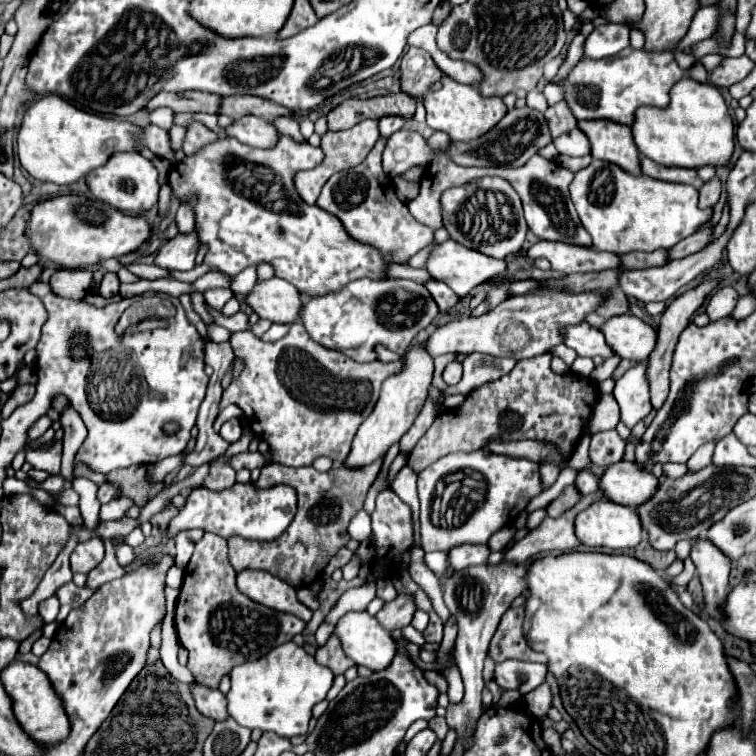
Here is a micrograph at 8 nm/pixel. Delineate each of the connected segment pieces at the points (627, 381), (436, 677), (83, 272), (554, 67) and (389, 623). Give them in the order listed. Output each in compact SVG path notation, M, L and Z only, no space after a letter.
M636 364L630 368L614 386L614 396L620 404L620 422L628 428L634 428L640 420L644 420L652 406L648 396L648 382L646 382L646 366Z
M422 670L424 677L433 685L438 687L440 693L446 693L448 683L445 678L436 671Z
M62 268L62 270L56 270L50 280L52 280L54 290L60 290L64 298L82 298L90 290L92 270L90 268L80 268L80 270Z
M561 53L556 58L552 59L550 62L546 63L543 68L544 77L548 80L552 80L554 74L557 74L560 66L566 58L566 53Z
M398 596L392 602L386 602L384 608L376 614L376 620L386 628L386 630L398 630L402 626L408 626L412 620L416 606L410 596Z

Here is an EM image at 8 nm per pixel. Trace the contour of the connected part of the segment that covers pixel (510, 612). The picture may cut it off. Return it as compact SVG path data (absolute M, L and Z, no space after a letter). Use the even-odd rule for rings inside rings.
M524 606L508 608L504 612L504 618L500 620L500 626L490 642L490 654L488 654L496 664L510 660L510 658L546 664L544 654L538 654L528 648L522 636L522 618L524 618Z

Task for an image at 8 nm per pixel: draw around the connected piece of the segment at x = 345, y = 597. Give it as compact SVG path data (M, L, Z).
M372 580L364 582L364 584L358 586L358 588L346 590L346 592L340 596L340 600L336 602L336 606L332 608L332 612L324 618L324 622L336 624L336 622L338 622L346 612L350 612L350 610L366 610L368 602L370 602L374 596L376 596L376 584L374 584Z

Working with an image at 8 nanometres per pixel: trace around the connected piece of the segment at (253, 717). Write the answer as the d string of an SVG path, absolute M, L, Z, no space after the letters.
M286 642L256 662L238 664L232 668L230 680L232 686L226 694L228 714L240 726L260 728L292 738L296 734L308 732L312 708L316 702L324 700L332 686L334 674L326 666L320 666L312 656L308 656L304 648L296 646L294 642Z

